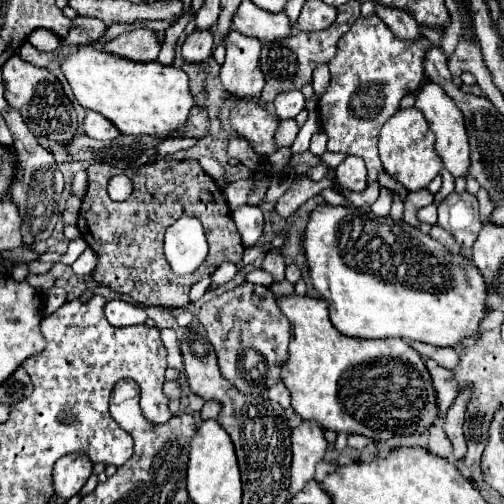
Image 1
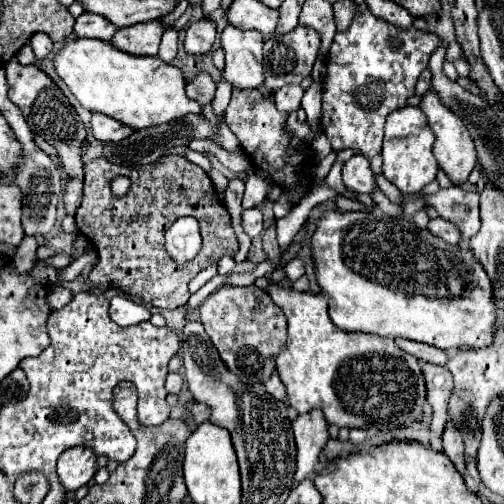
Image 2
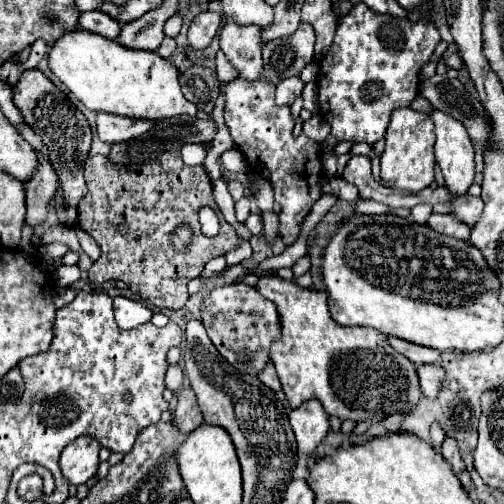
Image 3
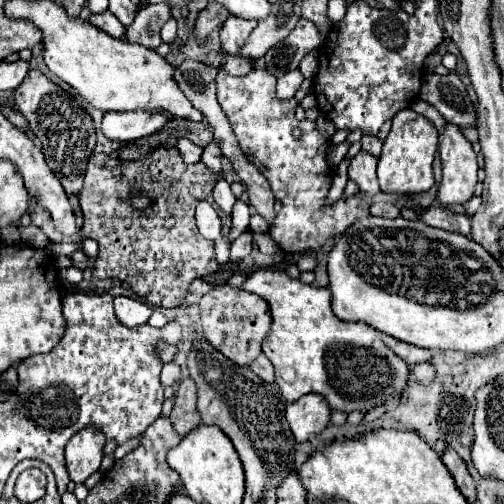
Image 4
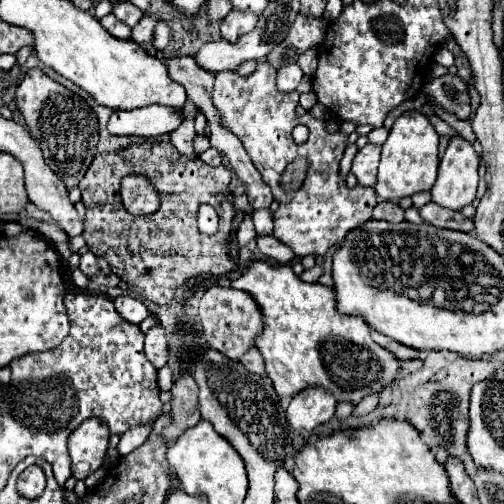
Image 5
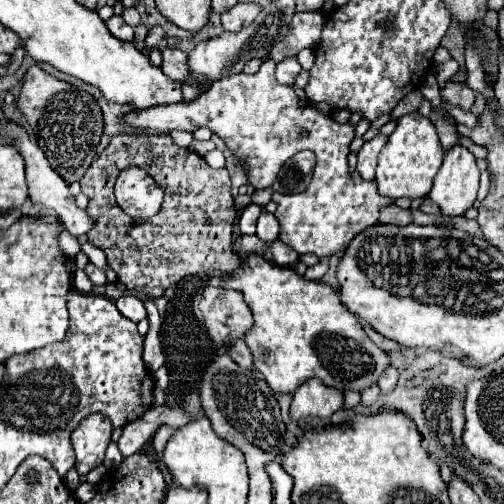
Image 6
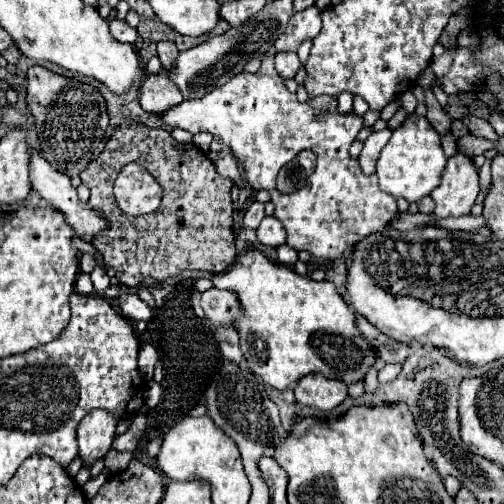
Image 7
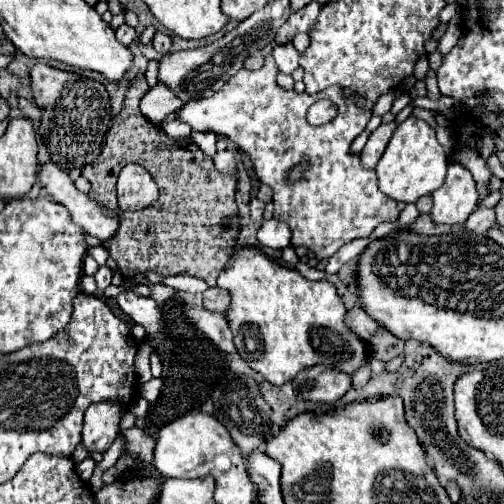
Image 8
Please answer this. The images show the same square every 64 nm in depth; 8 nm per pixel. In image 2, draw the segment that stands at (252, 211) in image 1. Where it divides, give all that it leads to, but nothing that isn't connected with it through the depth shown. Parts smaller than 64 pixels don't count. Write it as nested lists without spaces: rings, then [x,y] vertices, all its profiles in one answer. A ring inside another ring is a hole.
[[[250,208],[242,212],[242,228],[250,238],[262,234],[262,212],[258,208]]]

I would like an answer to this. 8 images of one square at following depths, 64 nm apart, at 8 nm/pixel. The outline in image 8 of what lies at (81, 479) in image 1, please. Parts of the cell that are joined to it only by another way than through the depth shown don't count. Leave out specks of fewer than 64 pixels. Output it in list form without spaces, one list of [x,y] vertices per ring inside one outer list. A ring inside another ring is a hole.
[[[110,402],[92,404],[86,410],[84,428],[82,428],[82,444],[90,456],[94,452],[104,454],[110,448],[110,444],[120,432],[118,428],[120,418],[122,418],[122,410]]]

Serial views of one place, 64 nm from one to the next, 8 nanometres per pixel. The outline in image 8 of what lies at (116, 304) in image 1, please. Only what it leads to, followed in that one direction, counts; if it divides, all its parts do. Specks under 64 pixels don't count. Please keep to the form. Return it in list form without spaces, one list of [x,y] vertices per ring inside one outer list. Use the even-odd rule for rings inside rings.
[[[128,290],[122,292],[116,302],[124,310],[124,314],[136,324],[142,324],[148,334],[156,334],[160,330],[160,308],[152,298],[142,298]]]

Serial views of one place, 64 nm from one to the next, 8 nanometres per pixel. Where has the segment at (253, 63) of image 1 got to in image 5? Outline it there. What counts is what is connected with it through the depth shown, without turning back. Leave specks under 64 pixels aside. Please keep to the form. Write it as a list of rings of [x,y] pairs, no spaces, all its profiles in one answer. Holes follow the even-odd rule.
[[[232,10],[224,20],[222,20],[222,38],[230,40],[230,44],[234,44],[240,36],[248,34],[258,22],[256,14],[244,14],[244,12],[236,12]]]

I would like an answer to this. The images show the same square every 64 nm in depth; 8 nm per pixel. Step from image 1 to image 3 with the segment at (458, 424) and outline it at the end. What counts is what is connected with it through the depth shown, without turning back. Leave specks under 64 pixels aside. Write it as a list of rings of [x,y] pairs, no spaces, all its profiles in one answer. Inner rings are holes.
[[[446,436],[444,444],[442,444],[442,456],[452,464],[456,476],[460,478],[460,482],[462,482],[464,488],[468,490],[468,488],[470,488],[470,474],[468,474],[468,470],[466,470],[466,466],[464,466],[462,456],[460,456],[460,448],[456,446],[456,440],[452,440],[452,436]]]

